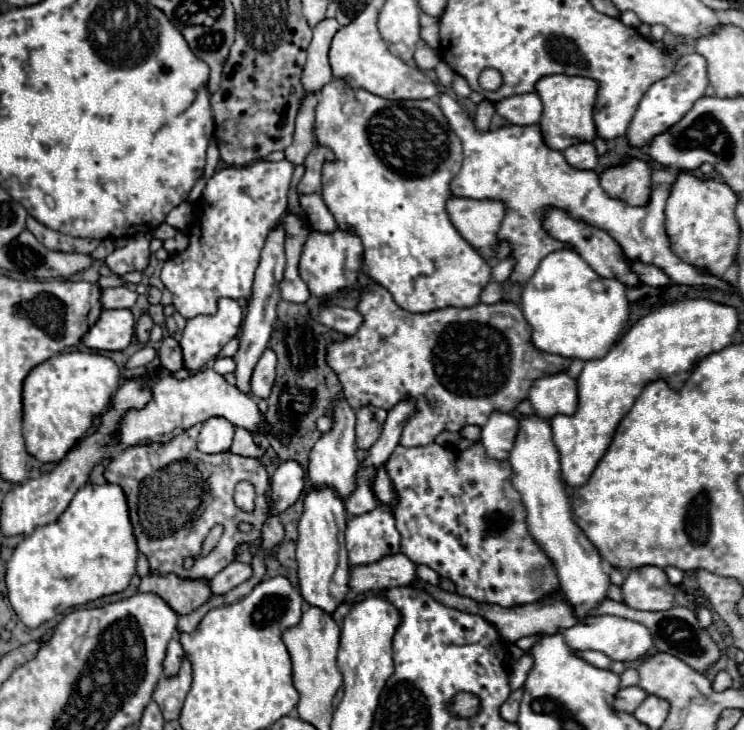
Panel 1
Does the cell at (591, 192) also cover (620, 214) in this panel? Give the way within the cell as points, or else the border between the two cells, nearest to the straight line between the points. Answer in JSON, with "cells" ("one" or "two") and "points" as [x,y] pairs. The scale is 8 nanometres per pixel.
{"cells":"one","points":[[603,209]]}

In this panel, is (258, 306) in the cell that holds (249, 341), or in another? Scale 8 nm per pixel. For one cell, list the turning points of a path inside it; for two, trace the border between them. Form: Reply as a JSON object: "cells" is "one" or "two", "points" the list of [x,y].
{"cells":"one","points":[[252,324]]}

